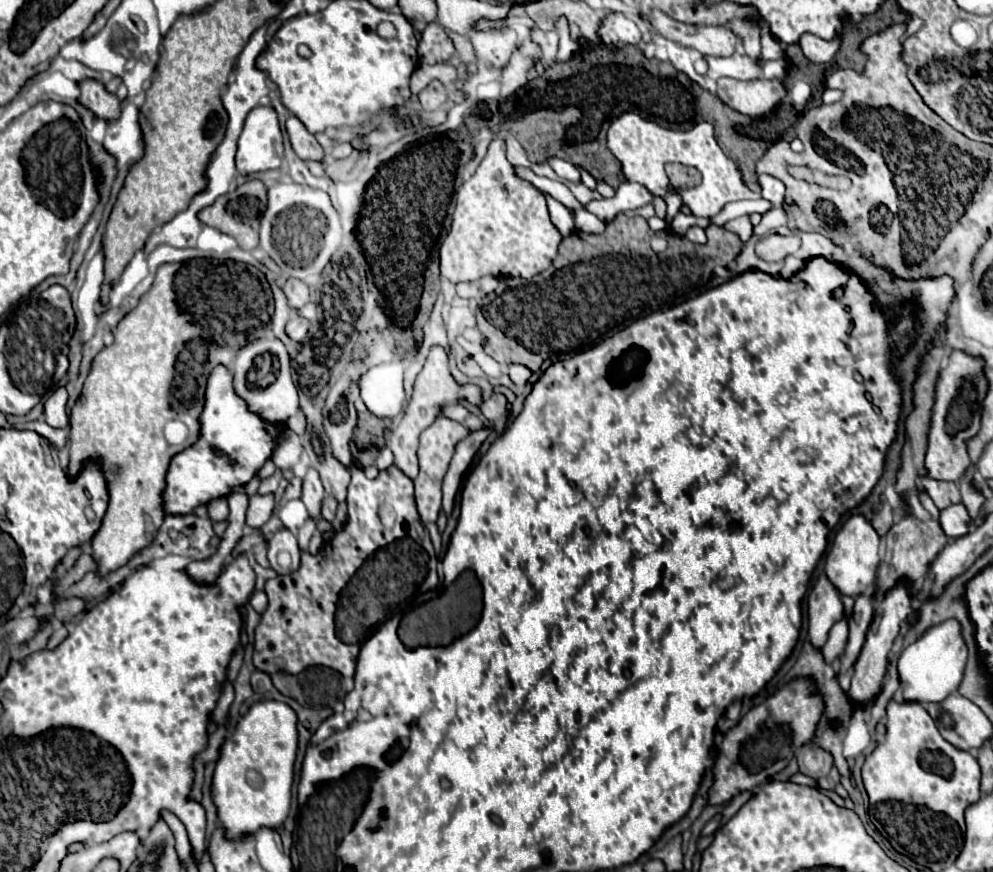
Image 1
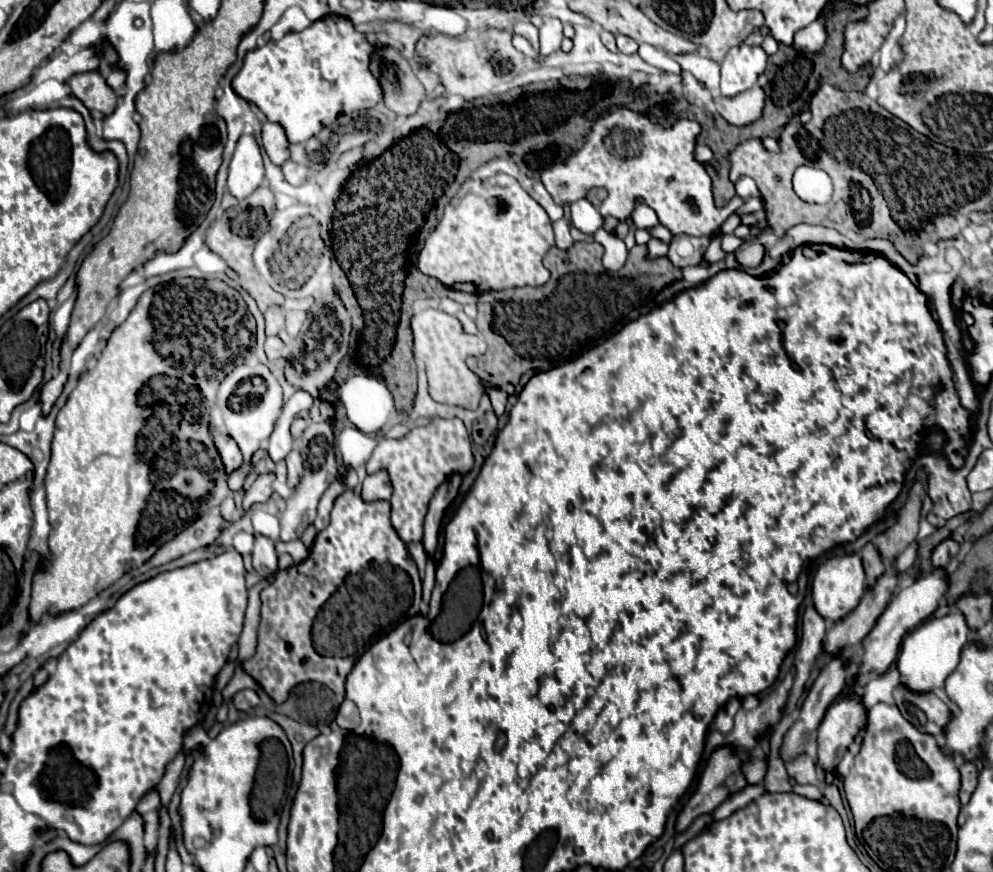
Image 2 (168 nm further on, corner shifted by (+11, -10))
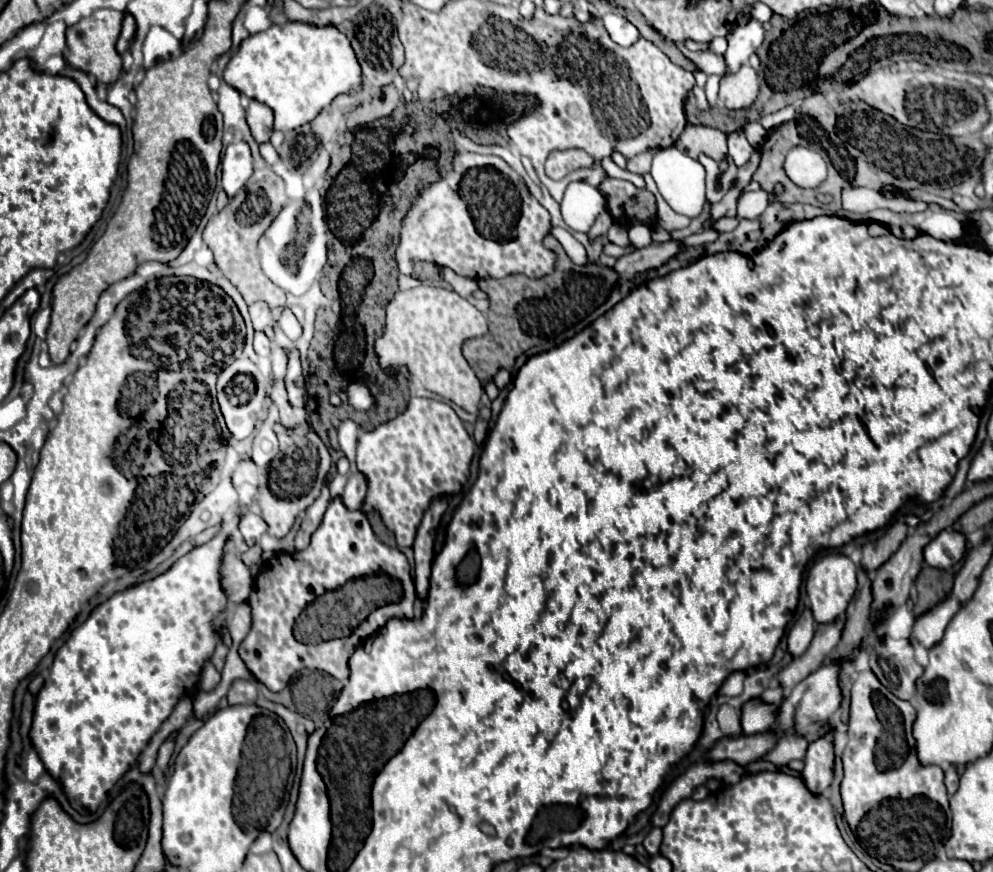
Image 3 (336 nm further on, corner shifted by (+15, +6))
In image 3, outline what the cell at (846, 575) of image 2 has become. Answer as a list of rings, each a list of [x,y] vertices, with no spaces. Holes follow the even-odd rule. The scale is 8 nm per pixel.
[[[828,554],[814,562],[814,566],[808,572],[806,580],[806,592],[810,598],[812,614],[818,622],[832,622],[834,618],[842,616],[846,612],[846,606],[856,590],[856,564],[844,556],[844,554]]]

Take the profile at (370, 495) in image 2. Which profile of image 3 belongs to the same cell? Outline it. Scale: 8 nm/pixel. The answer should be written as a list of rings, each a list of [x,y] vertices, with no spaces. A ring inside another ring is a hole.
[[[356,470],[356,472],[350,476],[350,480],[348,480],[346,488],[344,488],[344,494],[342,494],[344,504],[346,504],[350,510],[360,508],[366,492],[368,492],[368,480],[366,480],[366,476],[364,476],[362,472]]]

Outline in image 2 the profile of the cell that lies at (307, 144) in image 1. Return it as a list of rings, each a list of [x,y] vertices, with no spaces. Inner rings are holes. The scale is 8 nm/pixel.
[[[274,122],[262,124],[262,146],[270,156],[272,164],[280,166],[284,160],[288,160],[288,140],[280,124],[274,124]]]

